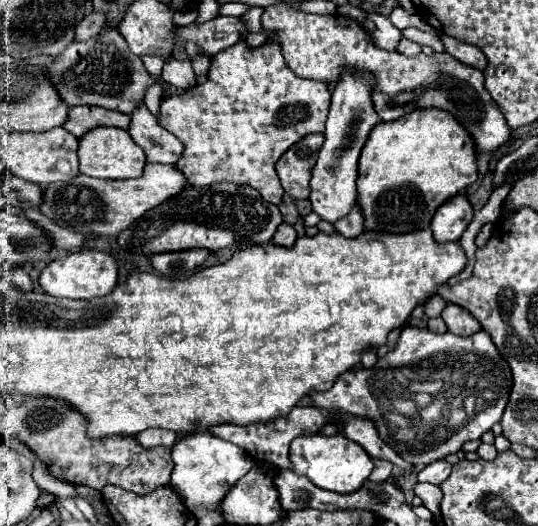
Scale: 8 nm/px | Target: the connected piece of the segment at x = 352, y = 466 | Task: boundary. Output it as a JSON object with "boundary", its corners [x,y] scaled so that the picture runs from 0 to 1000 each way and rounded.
{"boundary":[[[576,825],[546,833],[546,840],[539,844],[539,878],[543,878],[543,897],[569,905],[591,928],[632,939],[662,935],[684,913],[695,890],[691,871],[680,863],[680,856],[669,844],[647,837],[639,825],[621,825],[621,829]]]}

